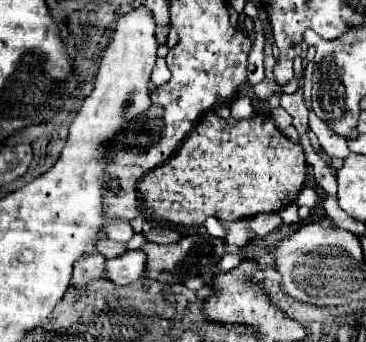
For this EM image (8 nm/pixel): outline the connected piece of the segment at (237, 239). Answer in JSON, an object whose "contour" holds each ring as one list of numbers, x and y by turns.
{"contour":[[250,219,228,221,228,223,224,223,224,225,226,225,226,231,228,231,226,243,228,243,230,247,240,247,240,245,244,245,244,243,252,237,252,233,246,229,246,223,248,223,248,221,250,221]]}

